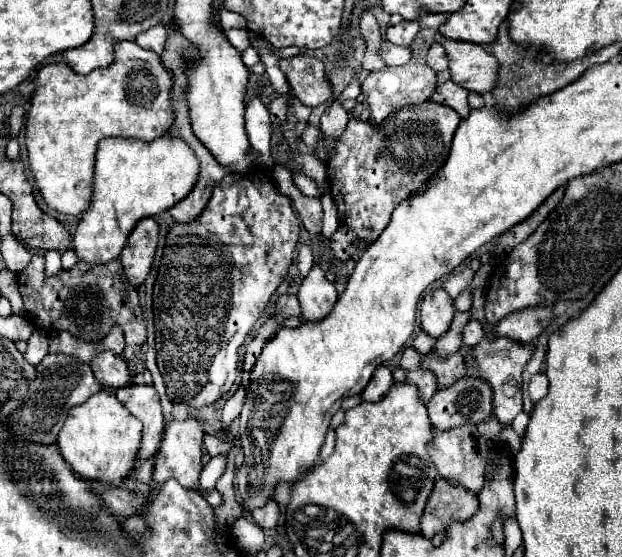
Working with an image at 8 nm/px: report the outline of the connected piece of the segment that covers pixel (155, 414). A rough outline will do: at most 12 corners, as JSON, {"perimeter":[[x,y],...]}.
{"perimeter":[[154,385],[116,391],[124,407],[144,423],[138,459],[156,455],[164,417]]}

